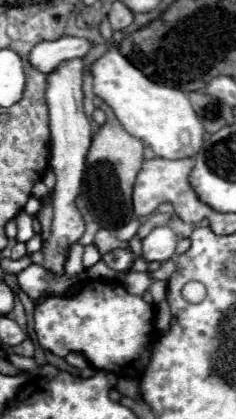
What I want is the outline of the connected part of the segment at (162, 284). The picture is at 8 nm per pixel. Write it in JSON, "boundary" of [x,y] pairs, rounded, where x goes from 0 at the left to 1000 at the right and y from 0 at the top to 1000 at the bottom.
{"boundary":[[[653,666],[653,671],[636,675],[627,695],[644,699],[644,709],[653,709],[661,723],[695,718],[695,714],[703,714],[703,671],[669,671],[669,666]]]}

